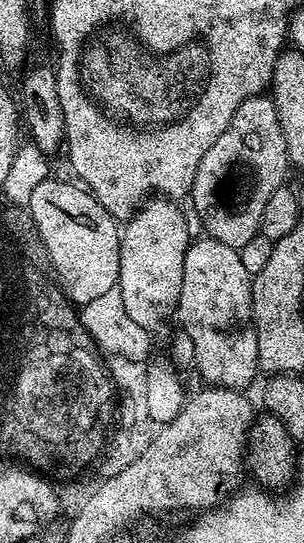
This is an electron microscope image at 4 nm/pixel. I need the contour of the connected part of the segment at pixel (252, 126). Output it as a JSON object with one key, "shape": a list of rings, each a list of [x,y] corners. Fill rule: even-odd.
{"shape":[[[256,96],[245,100],[229,128],[217,136],[213,148],[205,152],[191,185],[189,202],[195,205],[195,214],[204,226],[206,237],[216,238],[221,244],[239,251],[253,236],[260,234],[261,215],[269,196],[287,181],[287,149],[281,136],[281,120],[277,120],[275,101],[270,96]]]}

